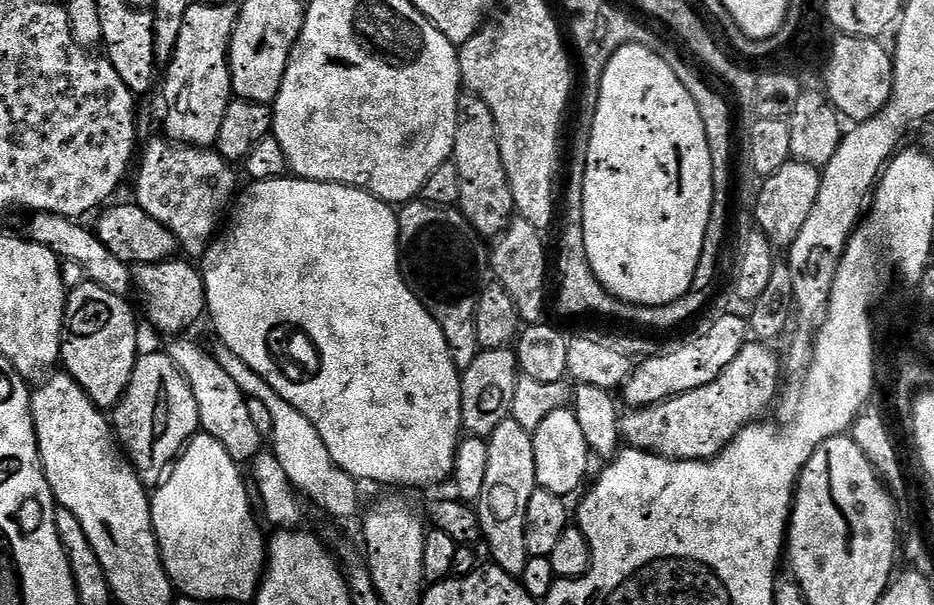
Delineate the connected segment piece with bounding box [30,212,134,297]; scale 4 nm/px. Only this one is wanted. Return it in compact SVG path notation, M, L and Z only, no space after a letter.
M37 212L31 217L32 233L30 239L33 244L41 244L52 249L55 256L61 261L73 260L78 267L84 268L84 272L91 283L110 290L110 294L127 297L134 288L134 281L129 265L122 263L102 244L96 234L87 232L83 223L77 222L71 216L59 216L53 212Z

